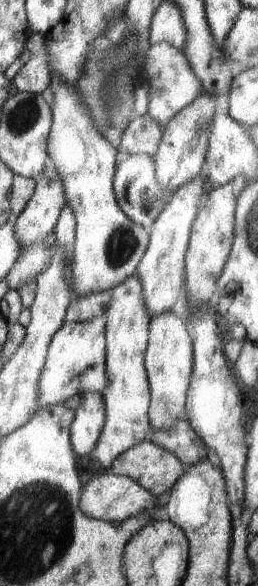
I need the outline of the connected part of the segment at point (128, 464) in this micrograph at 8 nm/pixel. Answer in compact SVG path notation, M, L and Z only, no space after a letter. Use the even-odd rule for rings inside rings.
M141 441L117 456L110 470L133 478L157 499L164 499L183 475L184 469L181 460L171 450L152 441Z

